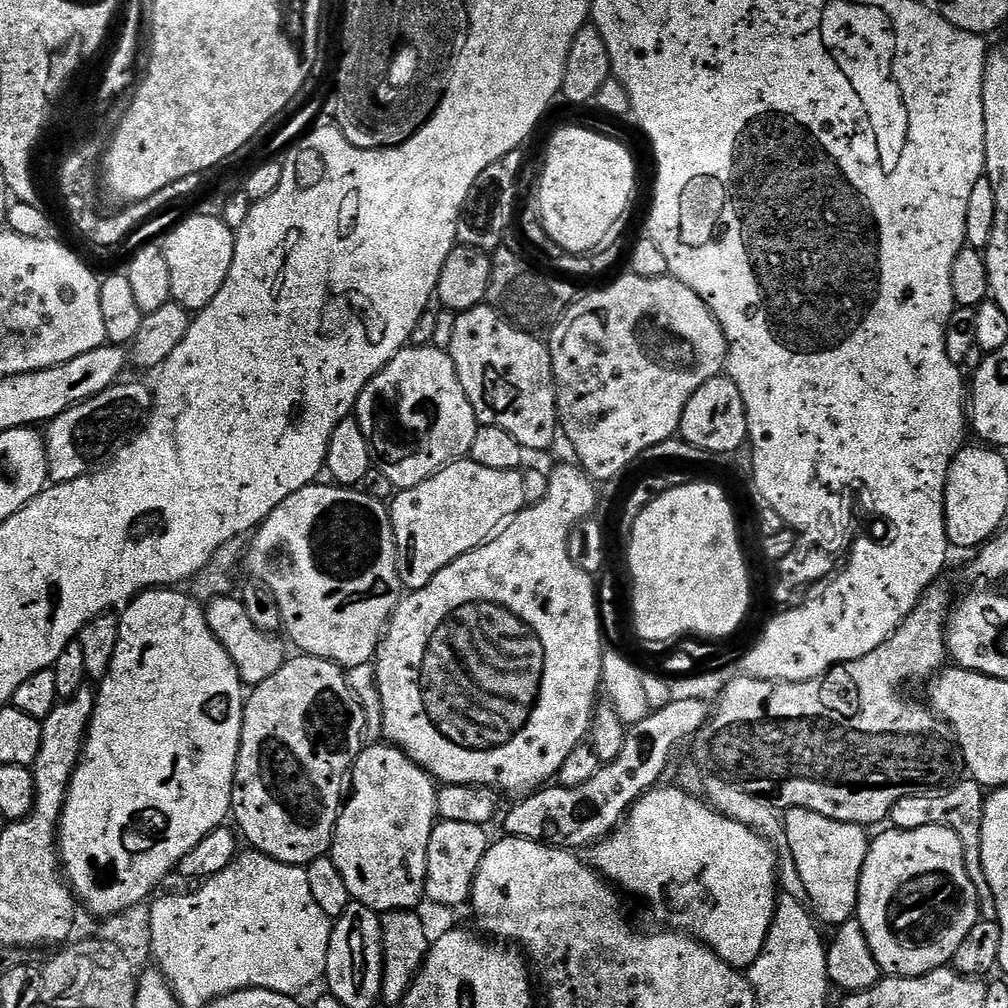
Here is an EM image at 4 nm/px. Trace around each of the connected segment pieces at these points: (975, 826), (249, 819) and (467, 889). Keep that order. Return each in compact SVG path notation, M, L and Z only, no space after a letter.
M971 778L961 779L951 788L927 796L911 796L902 802L894 802L888 811L888 820L893 828L921 828L922 826L946 826L958 834L958 842L962 842L962 854L966 862L966 874L970 874L970 882L974 882L974 890L980 899L981 909L995 909L990 886L982 870L980 858L980 842L982 834L982 814L984 813L985 789Z
M296 654L296 657L285 659L282 670L278 674L270 674L266 682L255 685L247 693L244 702L244 721L242 722L242 738L240 739L240 753L236 763L236 777L232 787L232 810L231 815L236 816L235 827L239 835L249 840L251 847L257 852L266 854L283 864L298 864L307 866L315 862L316 859L323 857L331 849L332 835L336 829L336 823L340 817L340 809L344 807L346 799L346 789L350 784L352 765L356 763L357 756L362 751L364 740L364 728L356 724L356 716L364 712L362 705L356 701L356 696L352 693L352 688L348 685L345 669L338 664L331 664L329 660L323 660L317 656L305 656Z
M439 821L427 847L425 899L440 906L464 905L471 897L472 882L490 843L487 829L470 822Z

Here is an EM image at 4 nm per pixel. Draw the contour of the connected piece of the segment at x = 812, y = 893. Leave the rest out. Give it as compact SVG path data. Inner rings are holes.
M789 808L783 813L782 836L788 839L796 876L808 895L807 903L817 921L841 926L853 919L862 866L870 843L870 836L864 832L867 831L859 824L838 822L805 808Z

